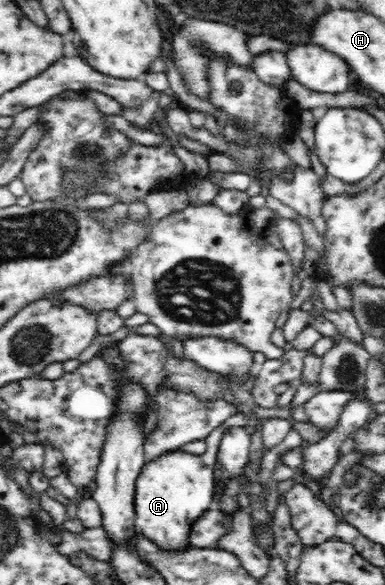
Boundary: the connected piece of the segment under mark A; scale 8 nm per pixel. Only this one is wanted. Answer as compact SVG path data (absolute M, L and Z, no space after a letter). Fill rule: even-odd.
M235 410L234 415L225 419L205 438L207 444L205 453L206 455L210 453L210 463L206 455L192 455L180 450L180 447L176 450L167 450L154 459L146 460L136 479L134 499L136 530L150 539L153 544L160 546L162 550L189 548L190 523L196 521L201 513L208 511L217 496L214 492L214 465L217 462L217 452L224 433L234 426L253 430L260 422L255 414L247 416Z

